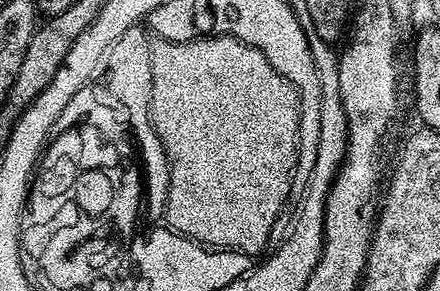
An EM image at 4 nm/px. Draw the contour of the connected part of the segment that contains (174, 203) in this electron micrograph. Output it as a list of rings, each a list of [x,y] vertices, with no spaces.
[[[160,37],[149,39],[149,56],[151,57],[151,101],[149,102],[149,117],[153,123],[154,131],[159,137],[159,141],[165,150],[166,160],[169,162],[169,192],[163,201],[163,219],[170,231],[175,231],[180,235],[185,235],[201,246],[218,251],[234,253],[238,251],[241,255],[257,255],[269,243],[269,234],[273,231],[273,226],[277,223],[277,218],[281,215],[281,210],[285,207],[285,202],[291,199],[293,189],[293,171],[297,167],[297,138],[299,137],[299,117],[301,116],[301,98],[297,96],[297,88],[292,83],[288,83],[276,69],[269,64],[267,57],[258,47],[247,45],[241,39],[232,37],[202,37],[193,39],[186,43],[176,43],[171,40],[165,40]]]

